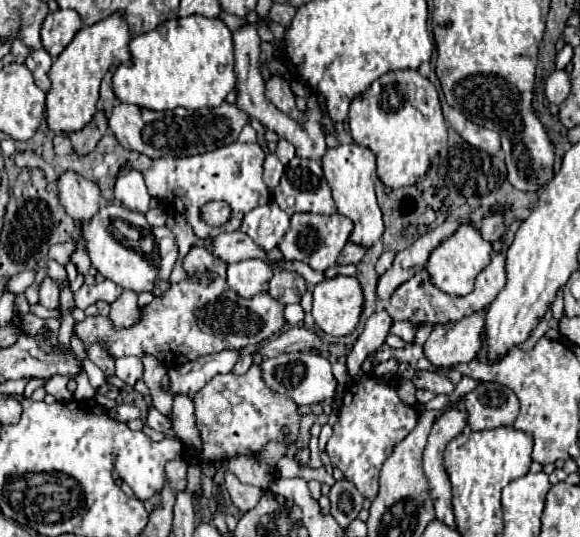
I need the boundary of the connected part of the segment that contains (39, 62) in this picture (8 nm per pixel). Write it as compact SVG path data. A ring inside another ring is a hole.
M45 49L31 51L29 57L27 57L27 61L25 61L27 69L33 73L35 85L37 85L41 91L45 91L45 93L49 93L49 89L51 89L51 81L49 81L49 77L47 77L47 71L51 69L51 63L53 63L53 59L51 59L51 55L49 55Z

